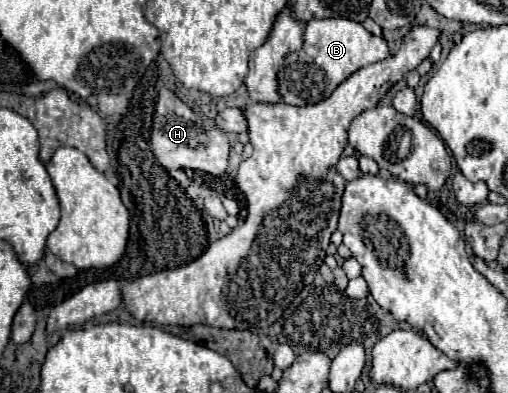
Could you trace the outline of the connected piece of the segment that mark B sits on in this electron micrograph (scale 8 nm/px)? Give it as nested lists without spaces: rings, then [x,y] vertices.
[[[312,19],[306,23],[304,29],[304,45],[300,51],[290,53],[282,65],[282,69],[278,71],[278,93],[282,97],[282,103],[288,105],[314,105],[324,101],[326,97],[332,95],[332,91],[346,81],[352,73],[356,73],[358,69],[372,65],[376,61],[382,61],[390,55],[388,45],[382,37],[372,35],[370,31],[366,31],[362,27],[362,23],[358,21],[350,21],[350,19]]]

